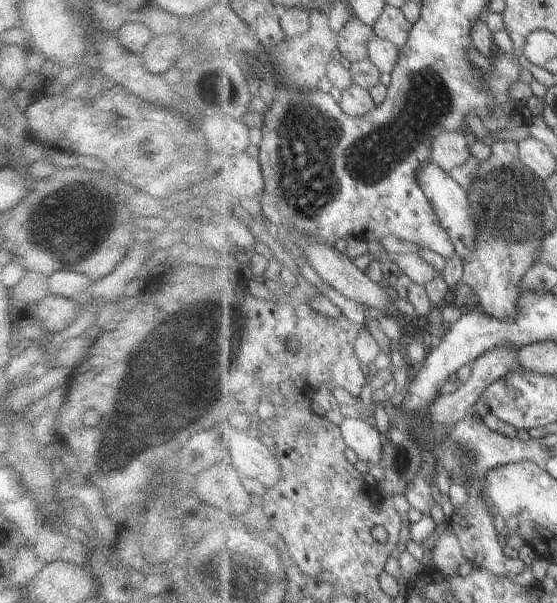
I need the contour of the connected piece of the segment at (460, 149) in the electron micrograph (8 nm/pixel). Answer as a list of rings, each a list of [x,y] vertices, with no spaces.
[[[446,132],[433,141],[433,162],[447,172],[464,165],[473,156],[476,136],[463,132]]]

